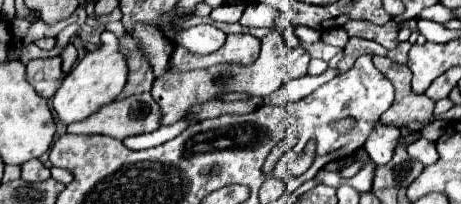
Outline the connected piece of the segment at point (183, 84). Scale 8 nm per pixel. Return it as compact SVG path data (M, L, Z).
M268 32L262 38L260 56L252 66L244 68L244 66L218 64L218 66L204 68L204 70L190 70L190 72L178 72L178 74L166 72L162 78L154 80L154 88L152 88L152 98L160 106L160 114L162 114L160 126L170 126L170 124L178 122L186 114L186 110L190 106L194 106L196 102L206 102L206 100L218 98L224 92L246 92L250 96L264 98L264 96L276 92L282 84L286 84L294 78L306 76L308 62L310 62L310 54L302 46L290 48L284 44L280 32Z

